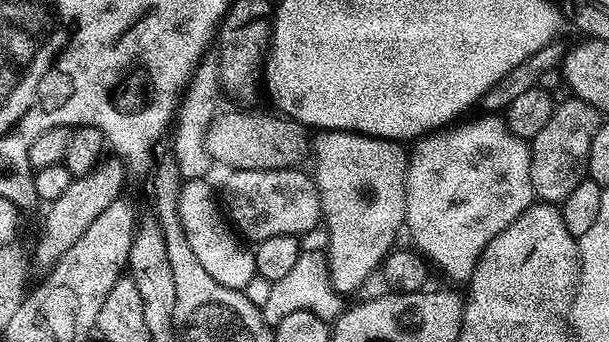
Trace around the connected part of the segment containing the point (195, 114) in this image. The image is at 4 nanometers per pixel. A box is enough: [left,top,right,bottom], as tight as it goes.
[170,53,222,177]

